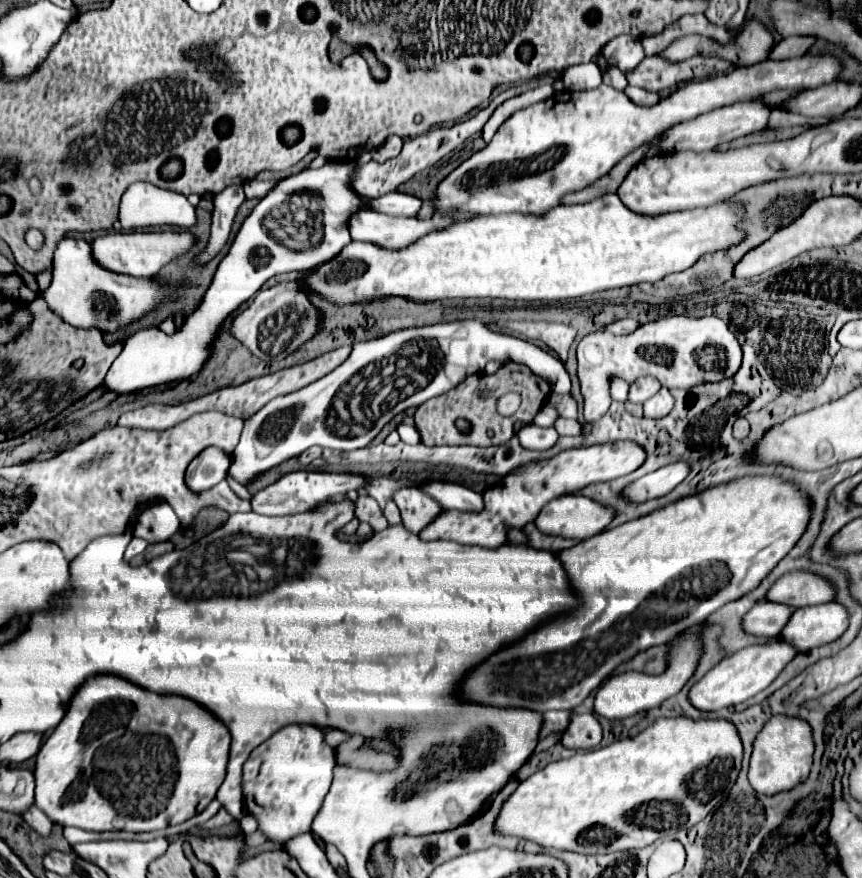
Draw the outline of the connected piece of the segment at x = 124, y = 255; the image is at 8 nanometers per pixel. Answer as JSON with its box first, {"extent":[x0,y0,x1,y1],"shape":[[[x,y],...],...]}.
{"extent":[93,231,195,277],"shape":[[[161,231],[161,233],[113,233],[97,237],[93,247],[93,257],[105,267],[115,273],[131,273],[135,277],[151,277],[163,265],[171,263],[179,255],[187,253],[195,245],[195,237],[189,231]]]}

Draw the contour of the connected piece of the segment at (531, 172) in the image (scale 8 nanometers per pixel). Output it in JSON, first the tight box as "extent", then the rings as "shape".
{"extent":[433,57,841,215],"shape":[[[795,57],[787,61],[763,61],[751,67],[735,67],[733,71],[717,77],[709,77],[703,81],[691,81],[679,87],[669,97],[661,99],[653,107],[635,105],[625,91],[617,91],[605,83],[589,91],[563,91],[555,93],[549,99],[535,103],[527,109],[515,111],[495,133],[489,145],[475,151],[469,159],[465,159],[457,169],[453,169],[435,189],[433,207],[439,215],[455,215],[455,213],[471,213],[471,215],[499,215],[499,213],[529,213],[543,215],[549,209],[557,207],[567,193],[585,189],[595,183],[599,177],[607,175],[623,157],[643,147],[665,129],[675,123],[695,119],[711,109],[719,109],[723,105],[731,105],[735,101],[763,101],[765,93],[775,89],[815,89],[819,85],[827,85],[835,81],[841,71],[841,63],[835,57]]]}

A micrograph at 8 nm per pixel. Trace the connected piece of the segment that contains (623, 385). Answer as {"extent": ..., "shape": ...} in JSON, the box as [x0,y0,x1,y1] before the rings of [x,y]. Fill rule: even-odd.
{"extent":[609,377,629,401],"shape":[[[611,377],[609,389],[611,389],[611,397],[615,401],[627,401],[627,391],[629,391],[629,383],[627,381],[623,381],[621,377]]]}

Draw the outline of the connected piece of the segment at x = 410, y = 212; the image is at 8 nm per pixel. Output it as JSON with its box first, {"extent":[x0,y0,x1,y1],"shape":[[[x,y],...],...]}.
{"extent":[373,191,421,217],"shape":[[[393,191],[379,199],[373,199],[373,209],[393,217],[415,217],[415,213],[421,209],[421,201],[413,195]]]}

